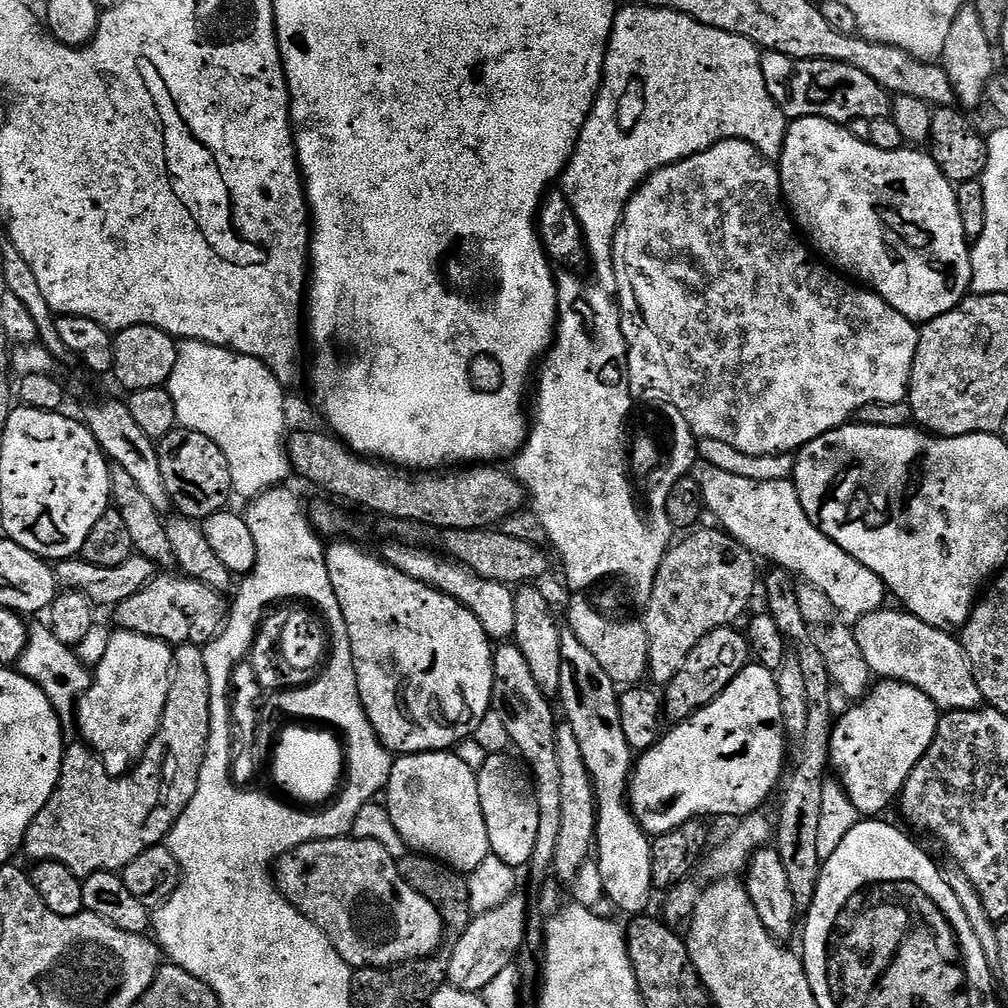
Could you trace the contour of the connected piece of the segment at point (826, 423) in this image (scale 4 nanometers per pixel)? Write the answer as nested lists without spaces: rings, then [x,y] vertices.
[[[723,140],[705,152],[659,168],[640,183],[640,189],[630,197],[624,208],[620,229],[612,239],[612,269],[615,271],[623,336],[638,338],[644,332],[646,338],[650,338],[648,342],[661,346],[673,383],[670,402],[678,406],[680,419],[688,423],[692,433],[700,440],[714,438],[751,456],[777,456],[779,452],[792,454],[831,428],[849,423],[862,406],[893,404],[907,397],[920,328],[910,318],[898,314],[898,310],[894,310],[894,306],[886,303],[876,292],[845,278],[819,259],[808,260],[809,245],[805,241],[804,245],[799,235],[801,233],[782,199],[779,167],[745,140]]]

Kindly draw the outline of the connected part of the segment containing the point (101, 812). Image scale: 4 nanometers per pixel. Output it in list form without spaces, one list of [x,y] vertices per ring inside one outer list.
[[[182,644],[173,651],[172,654],[172,681],[170,682],[170,690],[166,698],[166,706],[162,714],[162,722],[160,728],[156,732],[156,736],[146,746],[144,755],[136,761],[131,772],[127,776],[111,776],[104,769],[104,761],[83,742],[69,743],[64,749],[64,757],[62,758],[62,774],[58,778],[58,786],[54,786],[54,794],[50,794],[50,802],[46,802],[46,806],[42,806],[42,810],[38,810],[38,818],[34,818],[34,822],[30,822],[30,826],[26,830],[26,838],[24,839],[23,855],[28,855],[32,862],[43,862],[45,860],[53,860],[62,866],[66,866],[66,870],[70,870],[74,875],[81,878],[94,874],[95,872],[115,872],[119,873],[127,864],[134,862],[134,858],[138,858],[138,854],[142,854],[146,850],[163,845],[167,841],[170,830],[178,822],[180,815],[186,810],[186,806],[190,806],[190,798],[194,798],[194,794],[198,790],[198,778],[202,774],[202,762],[206,758],[206,746],[210,742],[210,674],[206,674],[206,658],[204,657],[204,649],[199,644]]]

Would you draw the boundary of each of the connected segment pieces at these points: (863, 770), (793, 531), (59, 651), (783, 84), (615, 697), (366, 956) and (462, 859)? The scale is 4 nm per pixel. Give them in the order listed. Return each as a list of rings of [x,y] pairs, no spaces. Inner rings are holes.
[[[881,679],[863,700],[853,703],[848,712],[839,717],[832,734],[832,744],[835,745],[834,768],[840,771],[840,787],[852,799],[861,817],[879,817],[884,814],[880,812],[897,803],[906,778],[910,778],[914,766],[918,766],[926,750],[930,750],[930,742],[934,742],[941,715],[941,709],[930,698],[926,698],[922,690],[903,684],[900,680]]]
[[[703,462],[697,463],[690,475],[698,482],[705,509],[714,512],[723,531],[745,544],[757,557],[765,556],[773,560],[773,565],[783,566],[801,581],[818,586],[818,590],[822,590],[822,594],[834,602],[845,620],[862,620],[884,607],[895,612],[905,611],[900,598],[891,594],[886,596],[884,583],[878,574],[874,574],[874,570],[866,570],[862,562],[850,558],[842,546],[826,538],[826,534],[822,534],[822,530],[810,522],[806,510],[802,510],[798,490],[791,479],[758,482],[754,478],[726,474],[726,470],[718,470],[718,466]]]
[[[41,622],[36,625],[33,623],[28,630],[26,650],[20,655],[18,661],[19,672],[26,678],[30,678],[30,682],[34,682],[34,686],[38,686],[38,690],[42,690],[42,694],[46,694],[46,698],[50,698],[50,706],[54,706],[54,710],[58,714],[58,722],[62,726],[65,737],[68,738],[77,735],[78,701],[88,693],[93,677],[90,668],[80,661],[80,656],[76,652],[79,651],[73,645],[58,642],[58,638],[54,638],[51,627],[47,623]]]
[[[765,51],[760,58],[762,78],[766,78],[766,90],[770,98],[782,110],[789,121],[798,118],[826,118],[835,124],[847,126],[854,119],[887,120],[892,115],[893,97],[870,74],[862,74],[862,70],[854,70],[854,66],[846,66],[833,60],[799,60],[786,54]]]
[[[562,631],[562,686],[559,703],[564,703],[566,722],[574,730],[574,738],[578,738],[578,747],[582,750],[582,758],[586,762],[586,770],[592,779],[592,789],[596,792],[596,842],[594,859],[598,870],[602,870],[602,886],[607,903],[628,912],[629,917],[638,916],[649,911],[648,895],[654,892],[652,886],[652,840],[643,826],[636,820],[628,802],[628,781],[634,767],[634,753],[626,742],[626,734],[622,734],[622,714],[620,713],[620,697],[618,686],[598,666],[598,661],[591,657],[586,646],[574,638],[574,634]]]
[[[351,835],[340,836],[336,840],[311,840],[302,846],[298,846],[294,850],[290,850],[281,860],[276,861],[274,865],[274,879],[276,888],[280,893],[282,893],[307,920],[314,922],[314,926],[318,926],[318,930],[322,930],[322,934],[326,934],[326,938],[330,938],[334,950],[338,950],[340,957],[342,957],[344,961],[347,962],[349,968],[353,970],[358,968],[393,968],[395,964],[405,964],[411,960],[421,960],[427,956],[437,955],[437,953],[441,951],[440,943],[444,940],[446,925],[444,919],[440,917],[439,910],[437,910],[421,892],[414,890],[414,886],[410,886],[408,881],[402,878],[398,861],[392,857],[390,850],[386,850],[386,846],[382,846],[378,842],[374,842],[373,840],[358,840]]]
[[[454,752],[397,757],[392,763],[384,802],[394,828],[415,853],[437,859],[461,874],[471,874],[491,855],[476,773]]]

